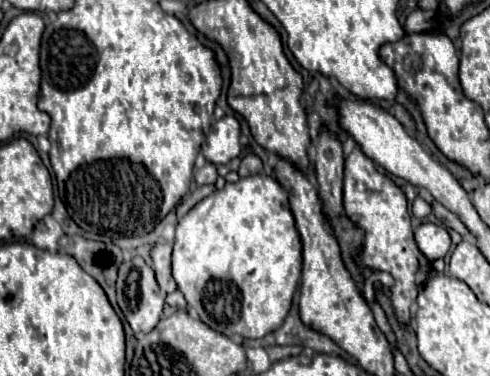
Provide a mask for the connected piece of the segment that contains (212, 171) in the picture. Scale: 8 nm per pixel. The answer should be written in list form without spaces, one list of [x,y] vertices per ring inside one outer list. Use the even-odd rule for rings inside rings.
[[[206,162],[204,168],[196,170],[196,176],[194,176],[194,180],[196,180],[198,186],[202,186],[202,184],[214,184],[216,178],[218,178],[218,174],[216,174],[216,166],[210,164],[210,162]]]

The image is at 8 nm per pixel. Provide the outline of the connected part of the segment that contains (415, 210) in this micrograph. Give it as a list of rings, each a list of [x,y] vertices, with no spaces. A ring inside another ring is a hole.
[[[416,196],[416,200],[412,202],[412,214],[418,216],[418,218],[426,218],[426,216],[430,216],[432,212],[434,212],[434,210],[430,208],[430,202],[426,202],[424,198]]]

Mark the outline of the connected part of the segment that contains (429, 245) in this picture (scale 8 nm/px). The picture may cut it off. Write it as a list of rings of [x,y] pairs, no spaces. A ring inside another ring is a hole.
[[[426,222],[426,224],[418,226],[418,230],[414,232],[414,238],[416,238],[416,244],[418,244],[420,252],[428,260],[444,258],[446,252],[450,250],[450,234],[442,226]]]

